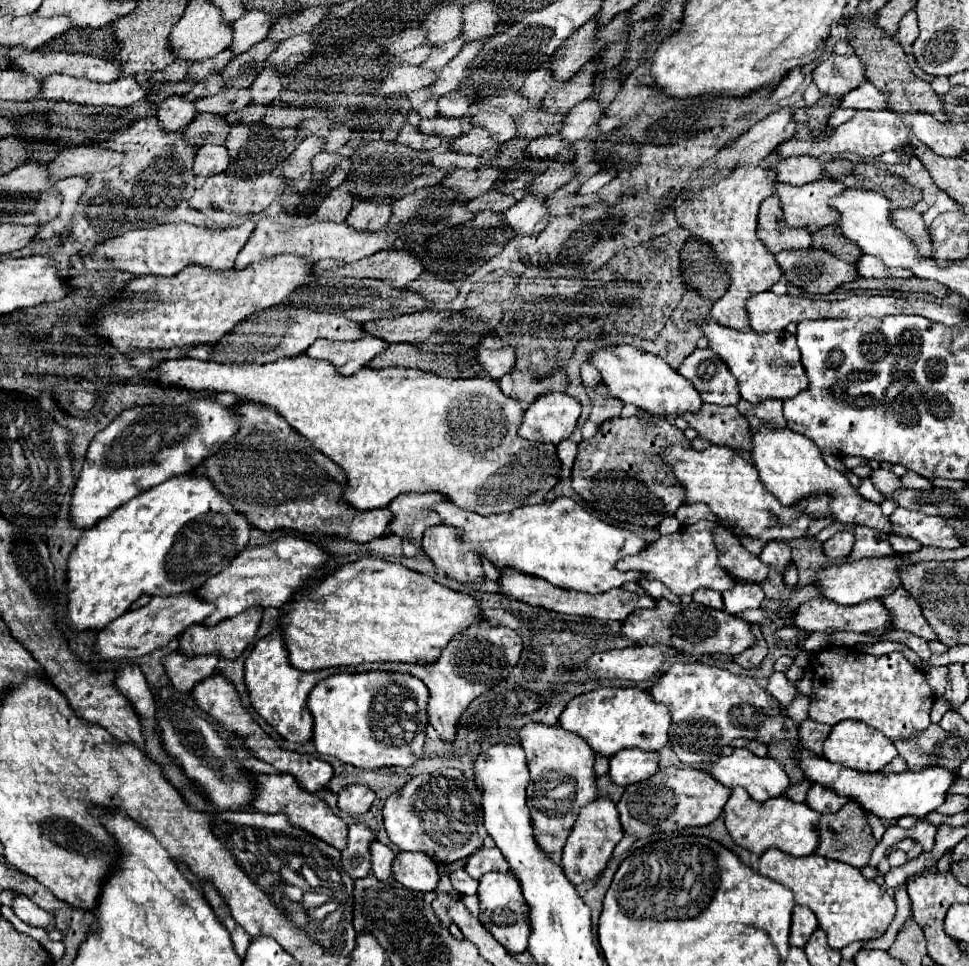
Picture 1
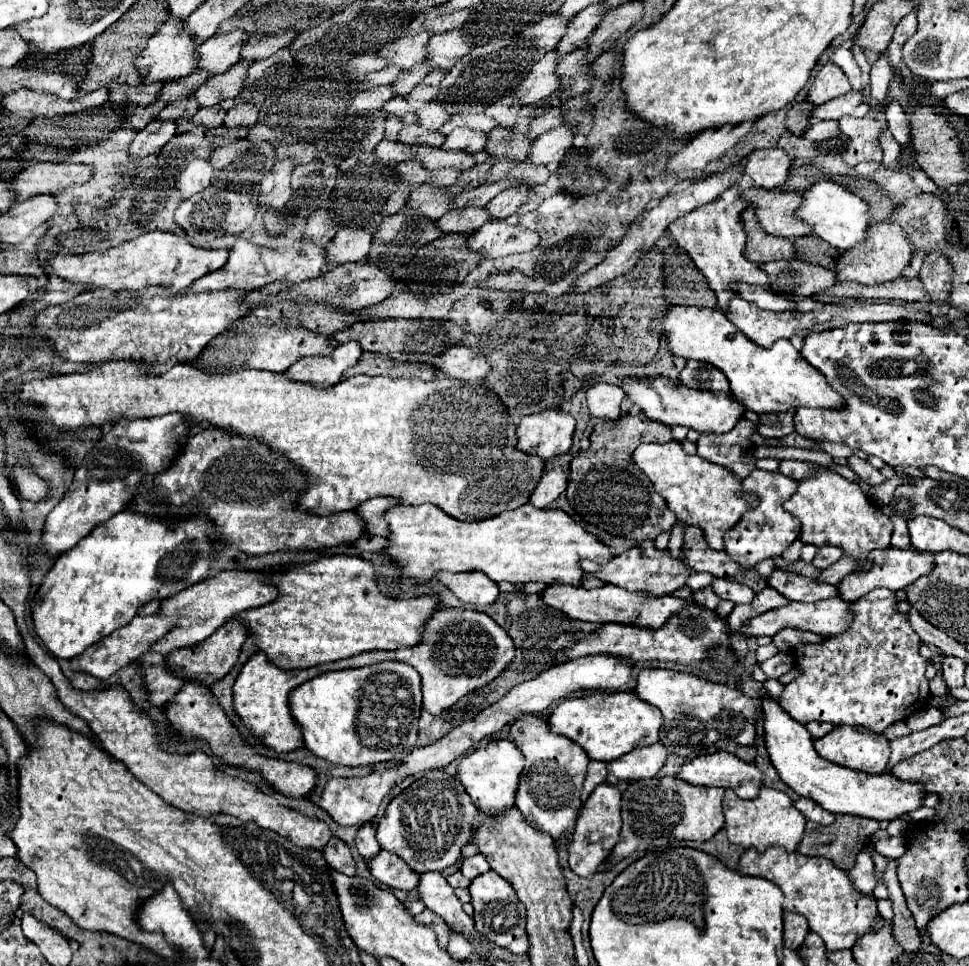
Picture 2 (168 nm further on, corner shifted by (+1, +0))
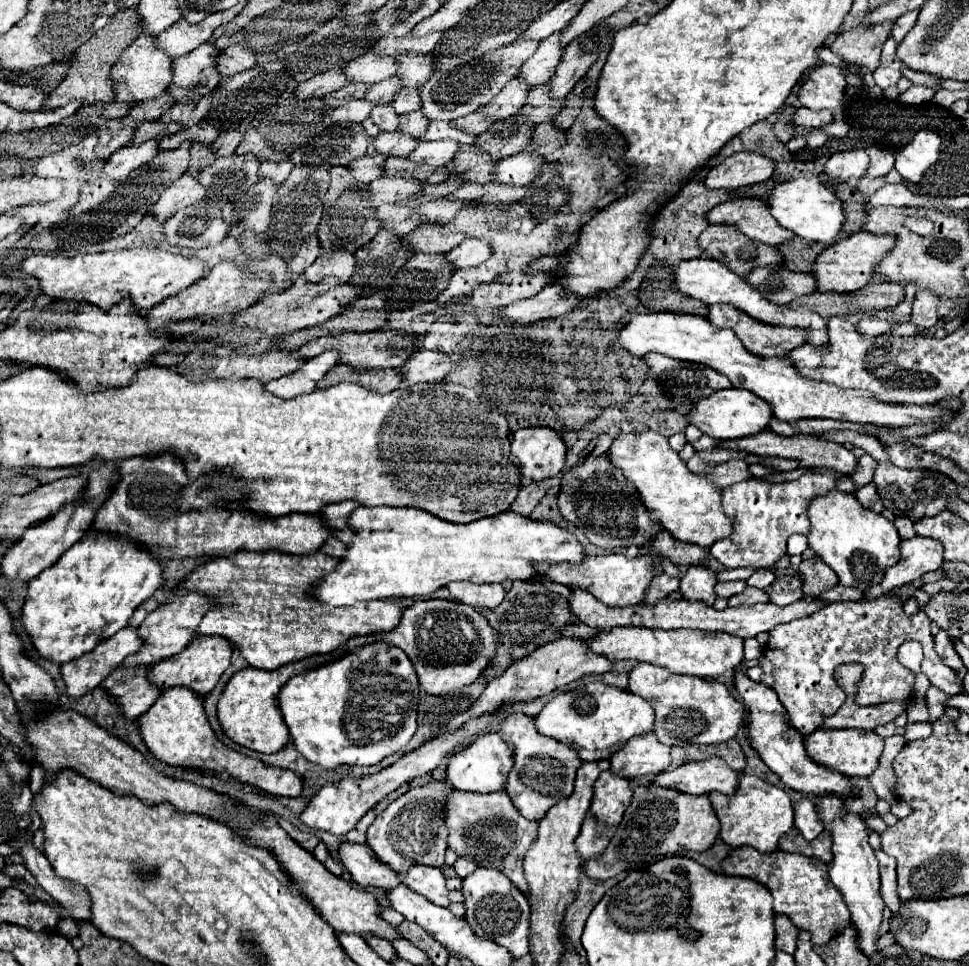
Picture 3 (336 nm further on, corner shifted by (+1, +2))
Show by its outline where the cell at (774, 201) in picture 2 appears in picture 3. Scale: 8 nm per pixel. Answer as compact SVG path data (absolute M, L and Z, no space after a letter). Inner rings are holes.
M736 198L714 206L708 212L708 224L736 226L748 238L768 246L780 246L782 242L794 238L790 230L784 230L778 222L774 222L766 202L758 198Z

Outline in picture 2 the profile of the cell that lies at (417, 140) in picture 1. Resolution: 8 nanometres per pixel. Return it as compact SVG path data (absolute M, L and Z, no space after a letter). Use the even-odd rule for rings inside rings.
M382 140L376 146L376 156L384 164L396 164L396 162L406 162L406 160L414 158L416 150L414 150L414 146L408 146L408 144L400 144L400 142L392 142L392 140Z

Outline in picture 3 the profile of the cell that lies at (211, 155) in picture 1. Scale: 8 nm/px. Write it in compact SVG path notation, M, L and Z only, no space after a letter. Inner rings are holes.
M184 174L180 180L176 180L172 186L168 186L160 194L158 202L152 206L152 214L160 222L164 222L166 218L170 218L172 214L176 214L178 210L182 210L182 208L186 208L186 206L202 200L204 194L206 194L206 190L204 190L202 184L198 184L196 176Z

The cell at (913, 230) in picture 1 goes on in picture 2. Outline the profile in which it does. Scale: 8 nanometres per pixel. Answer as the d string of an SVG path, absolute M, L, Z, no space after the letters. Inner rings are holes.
M892 222L872 224L868 228L866 242L854 246L852 250L844 252L838 258L836 274L838 274L840 282L852 280L852 282L860 282L860 284L878 284L878 282L896 280L902 276L904 266L908 266L910 254L912 254L912 246L909 244L908 236L898 224L892 224Z

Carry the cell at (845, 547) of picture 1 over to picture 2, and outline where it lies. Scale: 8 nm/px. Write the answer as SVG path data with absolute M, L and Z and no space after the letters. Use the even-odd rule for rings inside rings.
M824 546L824 548L820 548L818 550L818 554L816 554L816 558L812 560L812 564L816 566L816 568L820 568L820 570L824 570L824 568L828 568L828 566L832 566L836 560L840 560L844 556L844 550L842 548L832 548L832 546Z

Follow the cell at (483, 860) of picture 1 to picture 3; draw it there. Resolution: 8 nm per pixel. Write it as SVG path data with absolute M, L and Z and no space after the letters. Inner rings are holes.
M458 858L456 864L454 864L454 870L456 870L456 876L464 880L468 874L472 874L476 870L476 864L468 858Z

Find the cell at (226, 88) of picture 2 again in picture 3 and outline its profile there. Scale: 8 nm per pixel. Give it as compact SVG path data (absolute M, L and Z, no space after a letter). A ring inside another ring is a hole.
M204 96L196 102L190 102L190 104L174 104L168 112L164 112L160 116L160 122L168 124L168 122L180 122L182 124L182 130L198 124L206 114L208 114L208 108L212 106L212 96Z

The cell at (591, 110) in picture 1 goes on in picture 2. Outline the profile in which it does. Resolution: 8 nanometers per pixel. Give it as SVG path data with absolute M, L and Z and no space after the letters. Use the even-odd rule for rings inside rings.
M562 124L560 128L548 130L544 136L536 138L528 154L528 160L534 164L560 162L566 150L572 148L572 142L574 142L574 128L568 128L568 124Z

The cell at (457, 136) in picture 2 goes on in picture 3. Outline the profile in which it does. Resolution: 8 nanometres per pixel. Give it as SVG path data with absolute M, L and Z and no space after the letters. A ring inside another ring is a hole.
M438 140L438 142L420 142L420 146L408 156L414 164L428 166L444 166L458 152L458 144L454 140Z

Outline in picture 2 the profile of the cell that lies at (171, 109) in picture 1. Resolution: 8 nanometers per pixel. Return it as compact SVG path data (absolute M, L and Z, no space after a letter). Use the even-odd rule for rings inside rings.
M150 120L150 124L136 134L136 138L130 146L130 156L144 158L148 154L154 154L174 134L176 134L176 120Z

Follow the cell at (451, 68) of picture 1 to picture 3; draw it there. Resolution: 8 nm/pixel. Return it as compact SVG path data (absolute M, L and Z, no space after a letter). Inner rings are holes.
M410 88L398 90L394 94L392 108L396 108L398 114L406 114L406 112L418 110L420 108L420 94L418 94L418 90L410 90Z

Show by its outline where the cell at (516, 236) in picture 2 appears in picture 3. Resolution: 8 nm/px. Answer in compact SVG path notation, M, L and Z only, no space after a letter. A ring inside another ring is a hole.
M466 238L464 242L460 242L454 250L450 250L446 254L446 260L456 268L470 268L470 266L478 266L482 262L486 262L490 258L490 248L488 244L484 244L478 238Z

